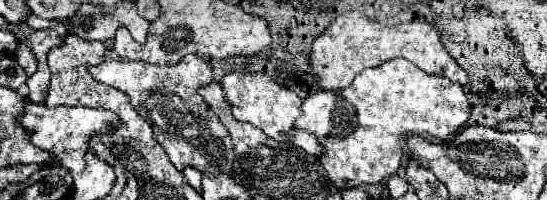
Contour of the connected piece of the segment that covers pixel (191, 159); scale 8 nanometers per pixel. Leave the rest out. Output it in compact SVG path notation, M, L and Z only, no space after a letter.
M187 54L179 66L165 68L147 62L105 60L99 66L91 66L91 76L101 84L119 88L131 98L131 104L151 124L157 142L179 172L191 166L209 178L217 174L233 174L235 150L229 130L205 106L205 100L199 94L199 88L213 82L213 68L207 60Z

